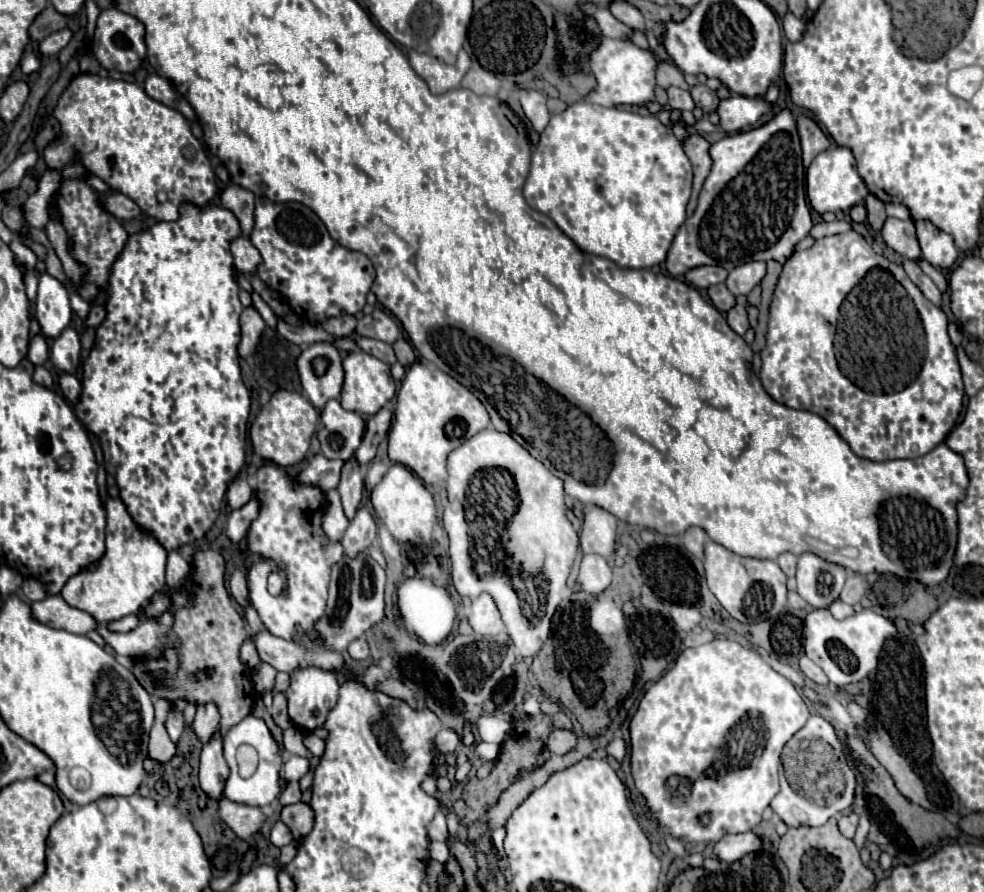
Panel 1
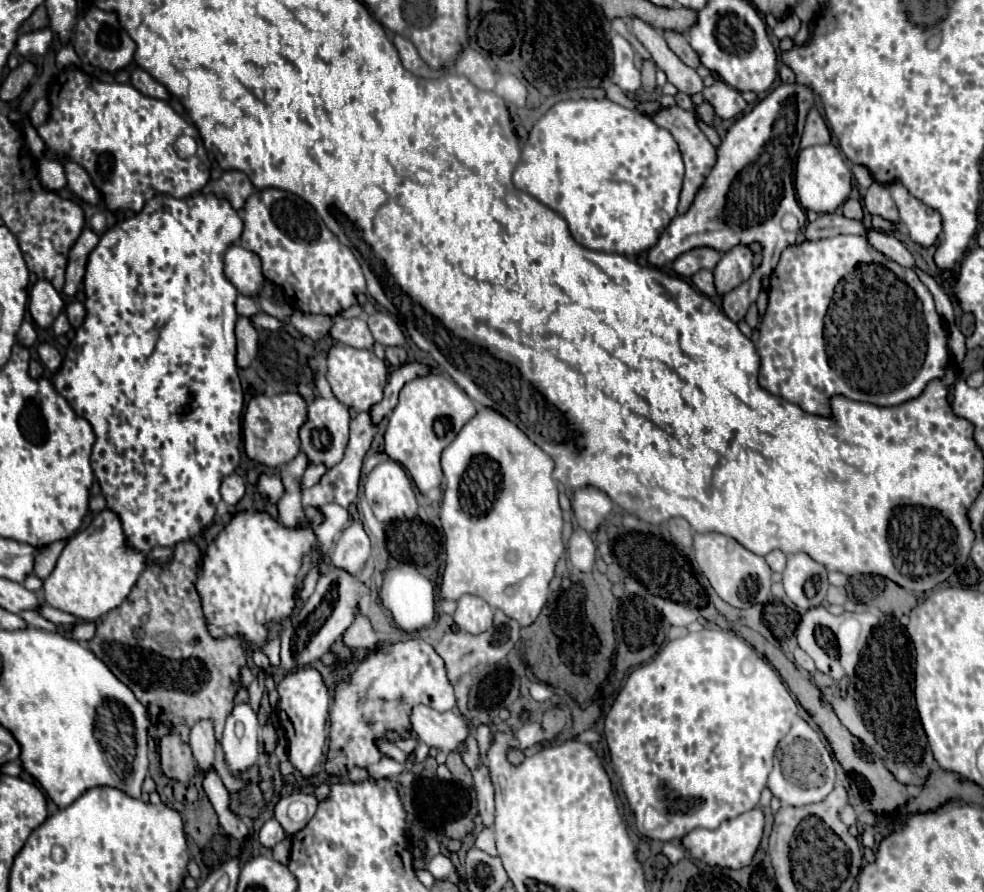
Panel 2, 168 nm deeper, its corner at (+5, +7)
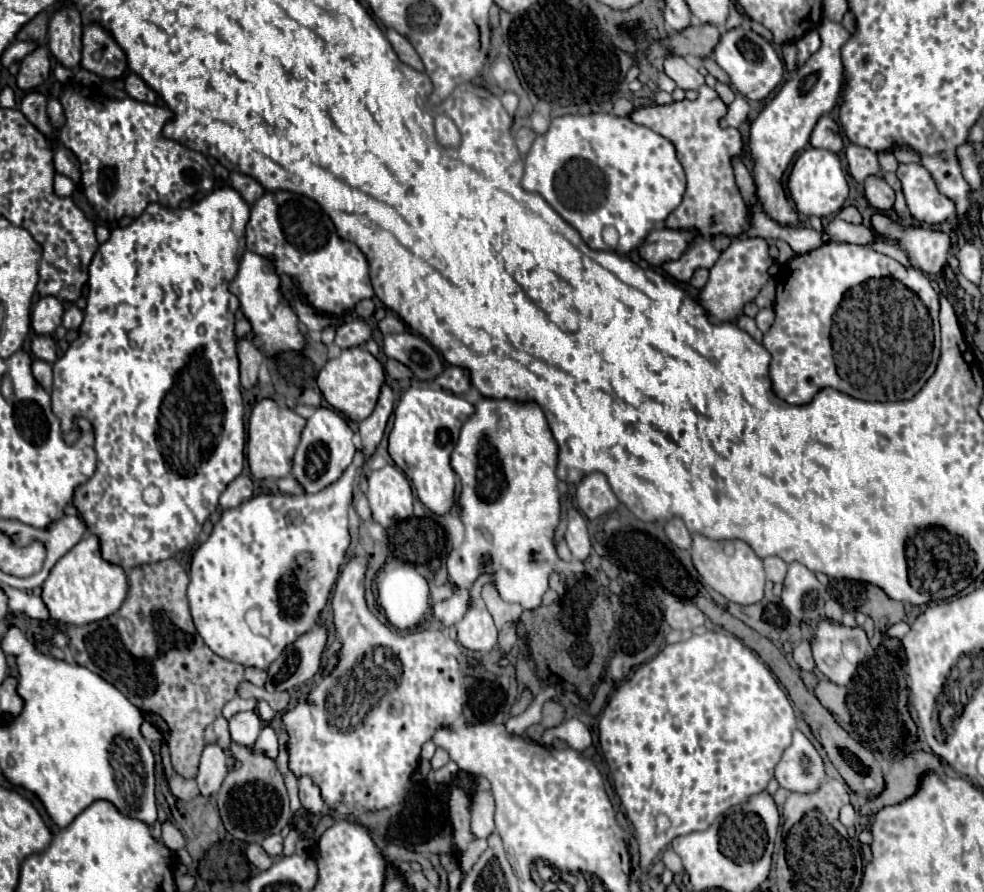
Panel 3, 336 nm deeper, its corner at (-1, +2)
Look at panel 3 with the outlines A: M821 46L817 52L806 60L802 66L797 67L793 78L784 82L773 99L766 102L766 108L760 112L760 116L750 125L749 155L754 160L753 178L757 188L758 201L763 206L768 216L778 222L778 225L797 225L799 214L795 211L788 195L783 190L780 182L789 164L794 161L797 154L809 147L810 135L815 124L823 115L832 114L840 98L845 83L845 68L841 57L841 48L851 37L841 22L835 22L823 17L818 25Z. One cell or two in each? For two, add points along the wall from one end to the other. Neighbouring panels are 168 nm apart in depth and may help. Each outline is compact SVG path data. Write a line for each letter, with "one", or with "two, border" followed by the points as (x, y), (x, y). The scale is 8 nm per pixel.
A: one

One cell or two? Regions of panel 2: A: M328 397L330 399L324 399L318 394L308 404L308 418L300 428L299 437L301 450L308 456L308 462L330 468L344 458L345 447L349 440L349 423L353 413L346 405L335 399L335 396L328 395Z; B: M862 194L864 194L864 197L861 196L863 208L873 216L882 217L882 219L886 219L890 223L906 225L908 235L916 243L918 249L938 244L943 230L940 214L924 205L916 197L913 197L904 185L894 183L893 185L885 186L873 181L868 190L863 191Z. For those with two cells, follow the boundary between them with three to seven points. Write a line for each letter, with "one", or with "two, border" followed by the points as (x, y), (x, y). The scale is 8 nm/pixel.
A: one
B: two, border (889, 186), (889, 195), (897, 209), (900, 224)

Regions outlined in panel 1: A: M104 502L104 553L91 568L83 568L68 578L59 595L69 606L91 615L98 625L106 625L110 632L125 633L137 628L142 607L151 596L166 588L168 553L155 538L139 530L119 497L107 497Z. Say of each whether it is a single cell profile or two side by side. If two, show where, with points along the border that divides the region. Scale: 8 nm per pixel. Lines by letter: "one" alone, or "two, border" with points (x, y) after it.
A: two, border (138, 615), (130, 613), (114, 619), (106, 625)

